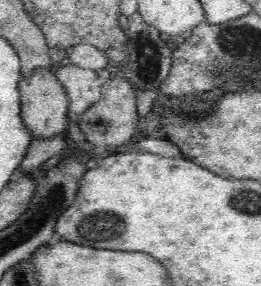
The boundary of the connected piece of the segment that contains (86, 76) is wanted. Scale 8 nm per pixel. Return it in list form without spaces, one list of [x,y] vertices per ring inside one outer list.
[[[70,62],[55,69],[55,76],[65,86],[69,94],[68,121],[73,122],[79,119],[81,114],[93,103],[101,99],[101,82],[104,74],[101,71],[85,69],[83,66]]]

